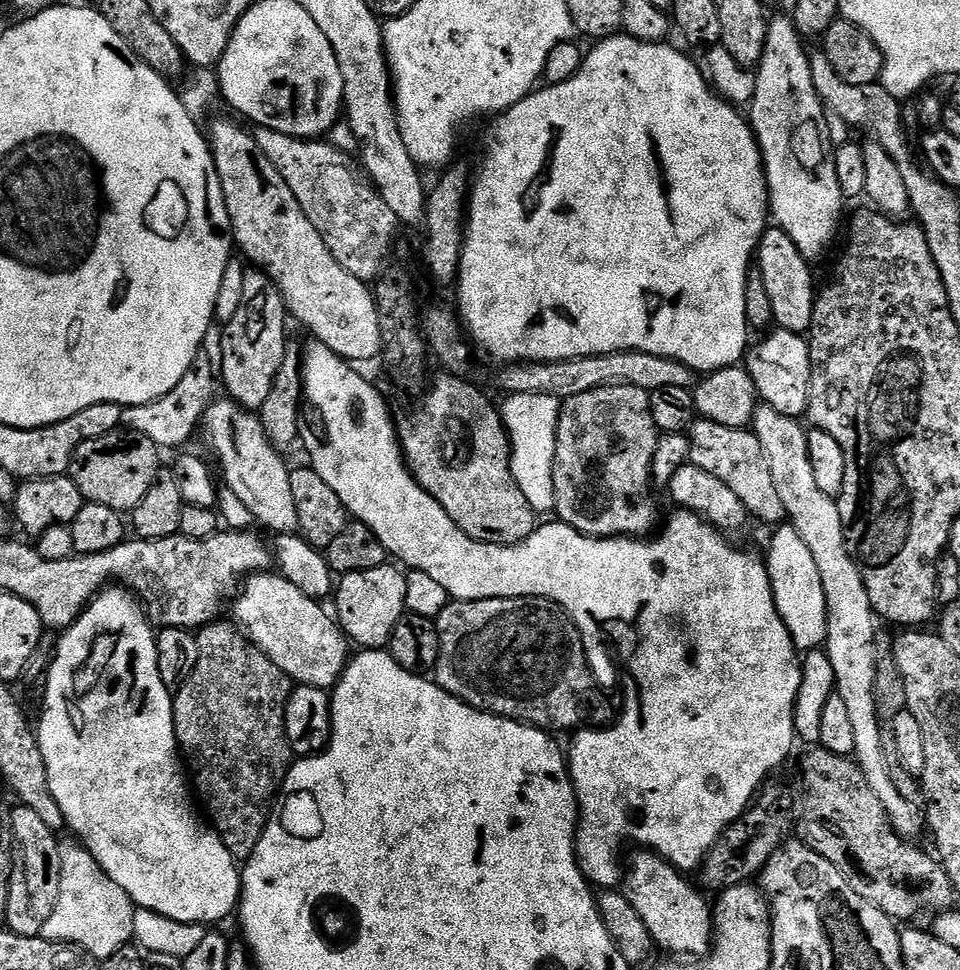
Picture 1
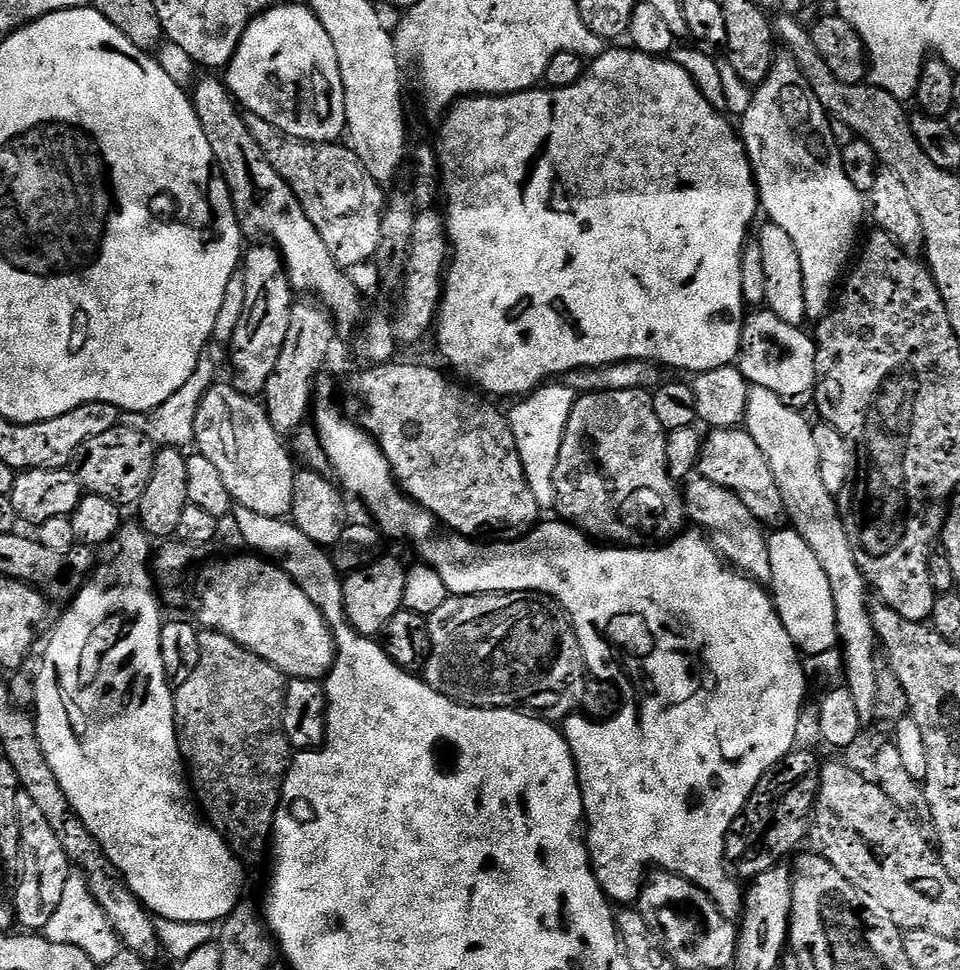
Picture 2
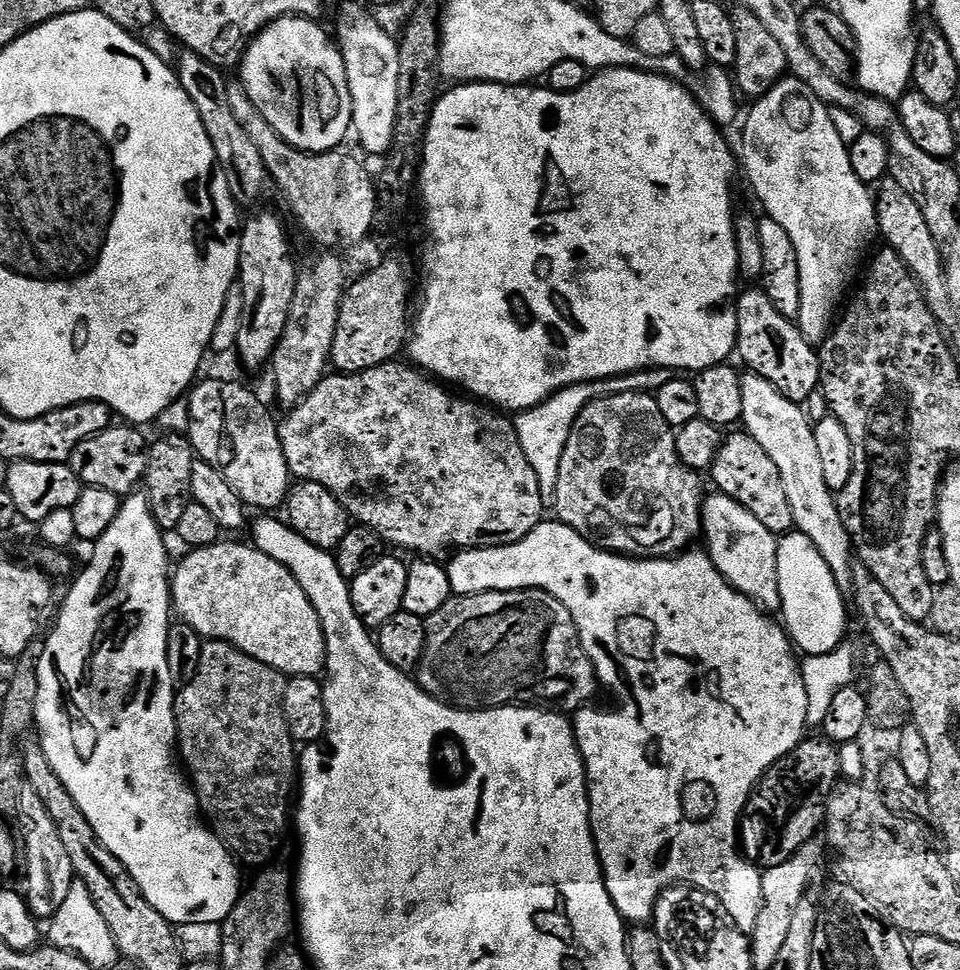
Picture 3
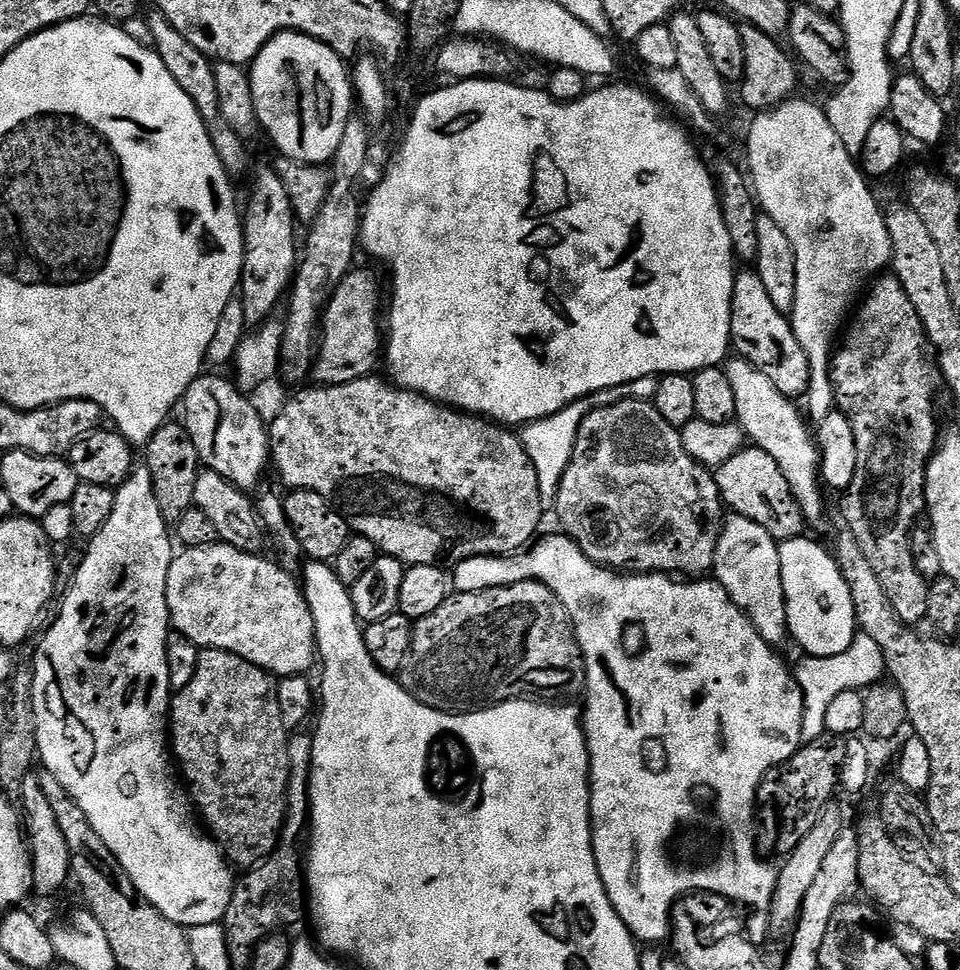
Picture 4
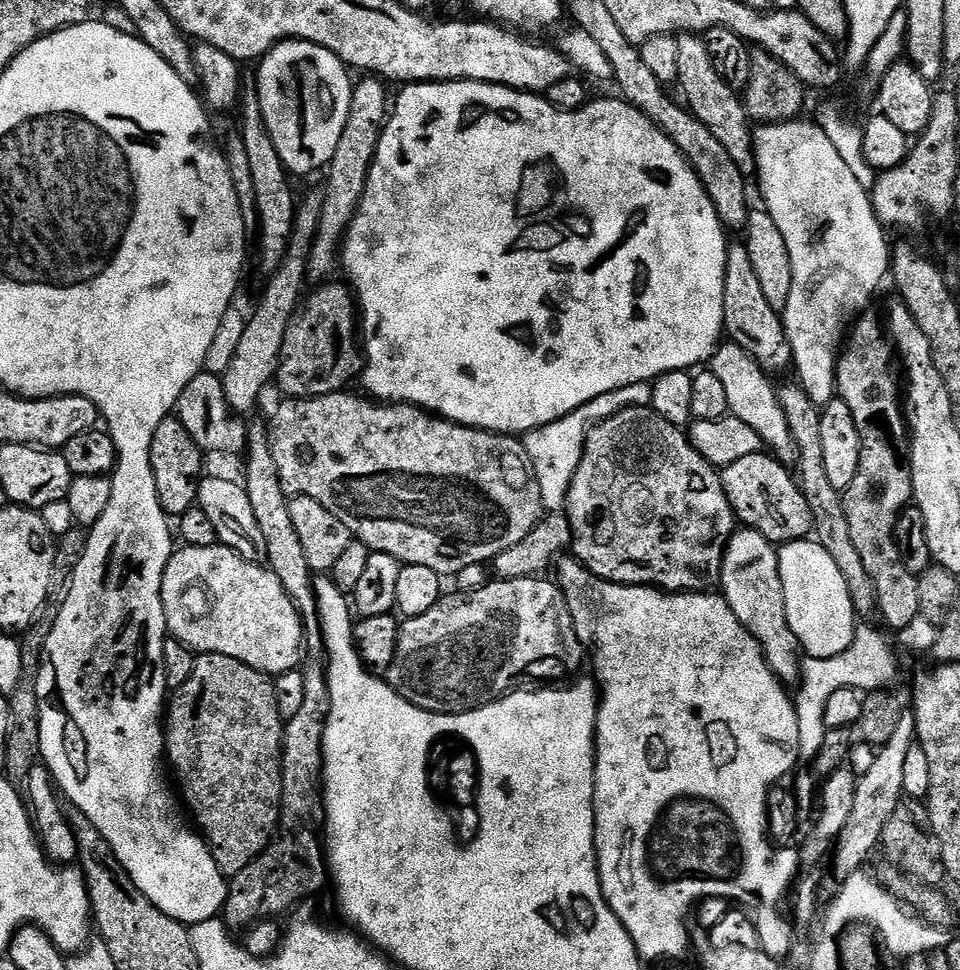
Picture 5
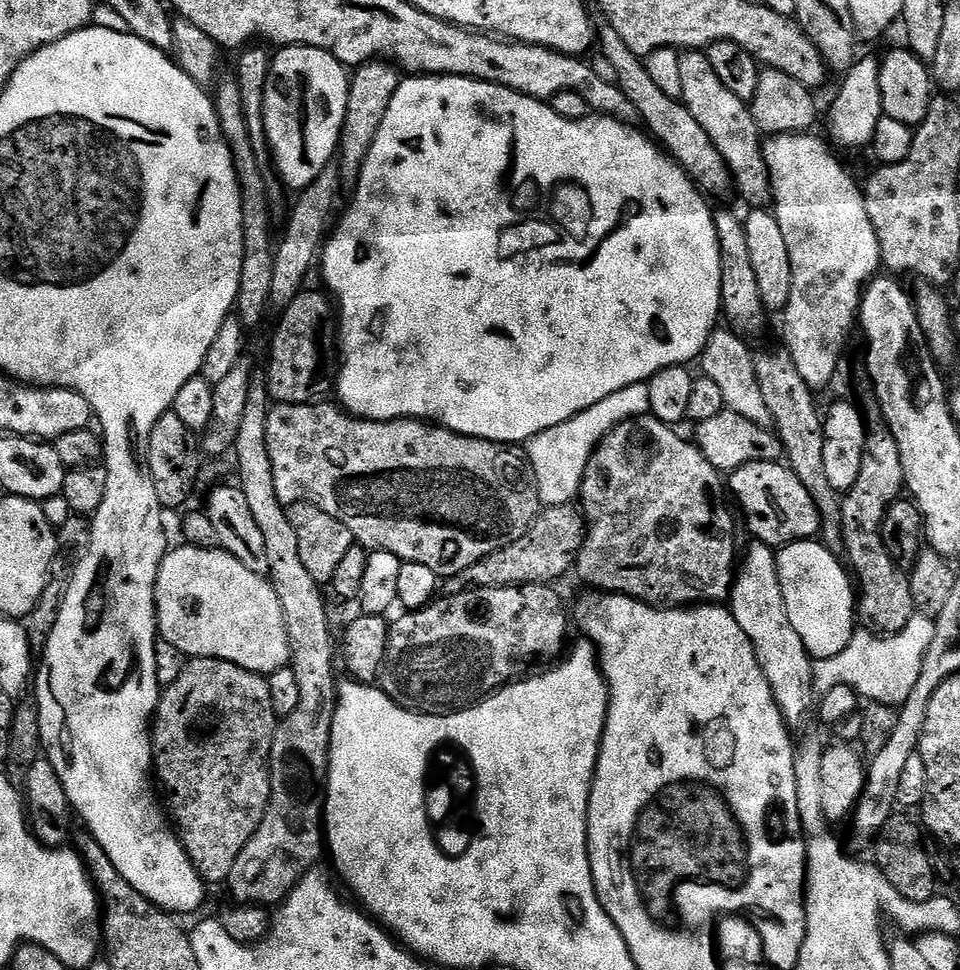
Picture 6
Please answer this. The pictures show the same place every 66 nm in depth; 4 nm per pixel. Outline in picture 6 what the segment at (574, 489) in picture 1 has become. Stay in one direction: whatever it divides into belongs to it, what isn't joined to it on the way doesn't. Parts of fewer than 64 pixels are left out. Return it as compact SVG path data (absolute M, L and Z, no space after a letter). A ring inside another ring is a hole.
M635 416L633 420L624 420L614 430L602 438L602 442L596 447L594 454L586 468L584 481L580 487L578 497L579 507L584 514L586 535L584 545L574 565L575 575L580 575L593 589L602 592L616 592L620 596L633 596L643 604L653 606L696 606L701 602L719 605L729 599L734 579L734 569L738 564L738 552L736 556L736 524L728 513L728 508L720 504L720 480L722 473L700 453L691 439L683 440L677 429L670 424L663 424L656 416Z

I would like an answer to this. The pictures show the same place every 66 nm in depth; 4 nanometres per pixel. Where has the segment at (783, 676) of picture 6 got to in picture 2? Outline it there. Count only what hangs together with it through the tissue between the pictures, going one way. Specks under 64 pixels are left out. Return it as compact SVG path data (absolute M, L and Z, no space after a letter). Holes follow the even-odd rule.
M703 478L689 479L684 486L682 499L687 519L691 523L693 520L696 523L693 525L706 533L713 548L721 557L733 569L739 570L743 575L757 582L771 581L768 536L760 521L754 518L754 514L750 514L747 506L730 490Z

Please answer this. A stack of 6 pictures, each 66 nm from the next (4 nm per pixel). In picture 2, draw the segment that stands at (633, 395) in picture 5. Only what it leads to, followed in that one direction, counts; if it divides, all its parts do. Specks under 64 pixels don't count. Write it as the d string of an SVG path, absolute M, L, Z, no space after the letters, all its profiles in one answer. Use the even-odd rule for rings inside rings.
M562 384L541 386L535 392L523 397L507 413L512 425L514 442L520 455L520 465L526 482L537 503L541 506L551 505L556 498L554 490L554 466L558 466L558 450L562 450L562 438L570 410L574 406L578 393Z

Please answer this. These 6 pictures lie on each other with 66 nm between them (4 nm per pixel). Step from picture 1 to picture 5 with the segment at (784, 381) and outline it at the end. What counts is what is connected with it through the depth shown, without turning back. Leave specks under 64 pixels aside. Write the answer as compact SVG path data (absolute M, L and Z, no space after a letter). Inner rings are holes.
M729 243L728 257L726 258L726 282L724 283L724 330L731 343L742 346L746 354L750 354L758 361L760 367L769 374L784 372L793 367L790 342L786 338L786 330L781 313L770 302L766 302L766 294L758 282L758 274L750 262L747 243Z

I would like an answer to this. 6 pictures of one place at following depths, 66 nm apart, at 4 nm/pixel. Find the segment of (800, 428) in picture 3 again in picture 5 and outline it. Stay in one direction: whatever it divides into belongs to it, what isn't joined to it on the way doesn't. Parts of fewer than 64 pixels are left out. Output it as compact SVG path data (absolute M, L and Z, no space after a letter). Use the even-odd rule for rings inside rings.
M731 342L721 343L712 355L710 361L710 371L722 382L723 388L726 389L726 402L728 411L733 416L737 416L758 438L764 440L764 448L771 455L775 456L781 464L792 466L796 463L796 443L790 432L790 422L786 420L786 414L780 405L780 398L777 389L772 389L769 373L765 372L757 360L742 346Z

